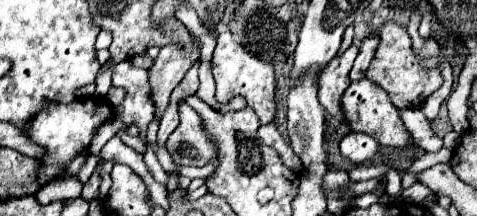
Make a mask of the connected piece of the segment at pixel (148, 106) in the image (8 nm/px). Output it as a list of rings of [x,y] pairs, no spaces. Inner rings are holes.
[[[118,62],[112,68],[112,84],[126,88],[126,98],[114,108],[114,116],[124,124],[140,128],[138,138],[146,142],[148,124],[154,120],[154,104],[150,100],[148,72],[132,66],[130,62]]]

